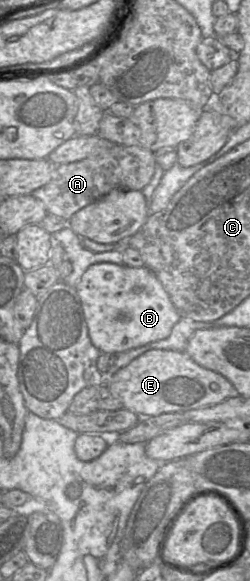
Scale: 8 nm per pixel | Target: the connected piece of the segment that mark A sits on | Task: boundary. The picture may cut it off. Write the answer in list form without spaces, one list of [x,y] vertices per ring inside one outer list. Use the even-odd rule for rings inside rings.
[[[114,145],[80,161],[57,165],[51,180],[31,194],[44,203],[48,213],[70,220],[77,211],[114,189],[142,191],[151,181],[155,168],[154,152],[139,146]]]

